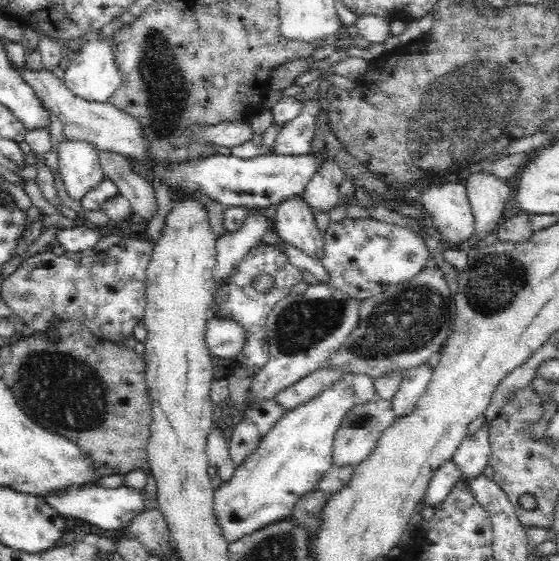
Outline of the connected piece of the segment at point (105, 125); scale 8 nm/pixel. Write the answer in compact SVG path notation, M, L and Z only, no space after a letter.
M27 65L20 69L17 68L19 74L35 90L36 97L42 102L45 109L51 109L59 119L61 119L62 134L69 136L75 140L85 140L93 142L97 145L98 150L112 151L121 153L130 157L134 163L138 163L144 171L144 177L148 177L148 182L152 185L154 198L156 201L156 213L147 222L147 234L152 242L157 241L161 237L165 219L171 209L173 209L173 200L167 186L159 180L159 176L155 174L156 162L149 156L149 147L151 142L145 134L143 124L129 113L118 109L117 106L107 102L89 101L85 98L77 97L59 78L52 73L43 69L39 71L31 71Z

